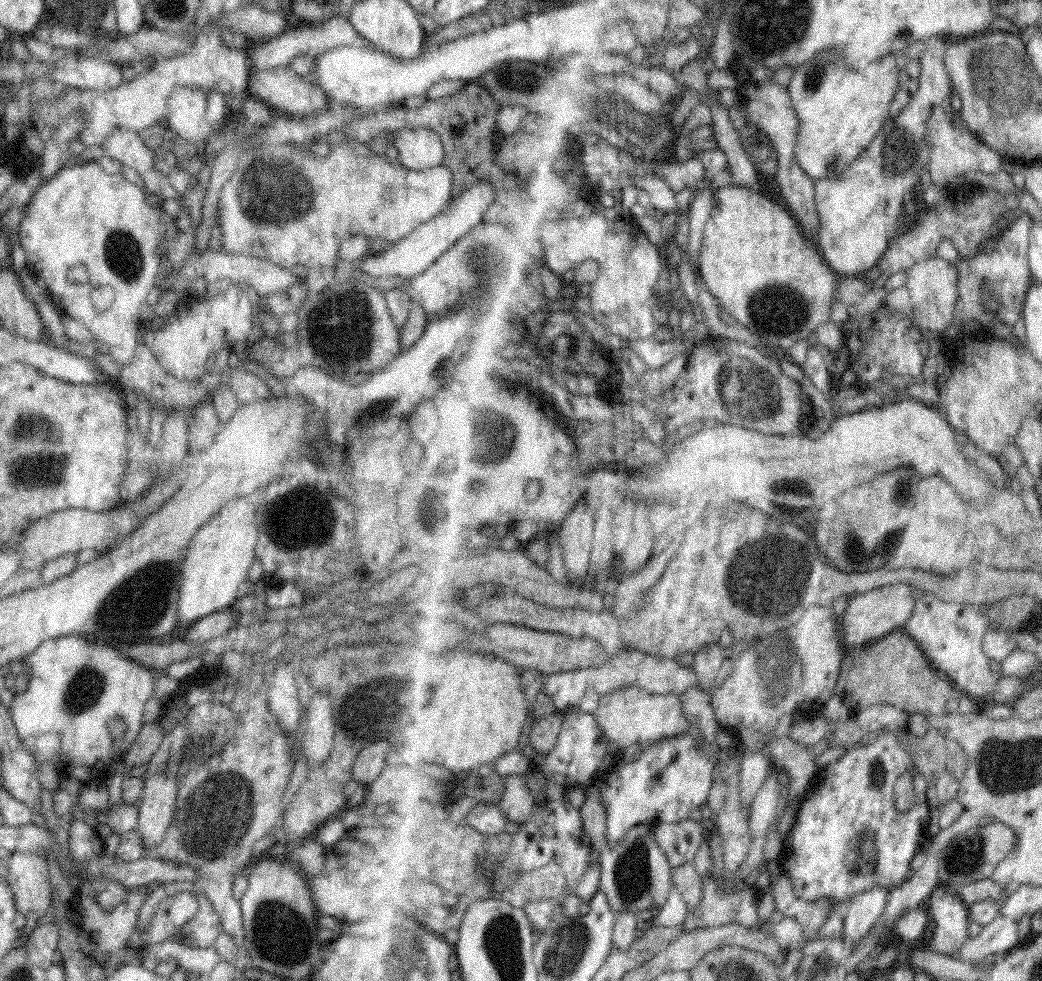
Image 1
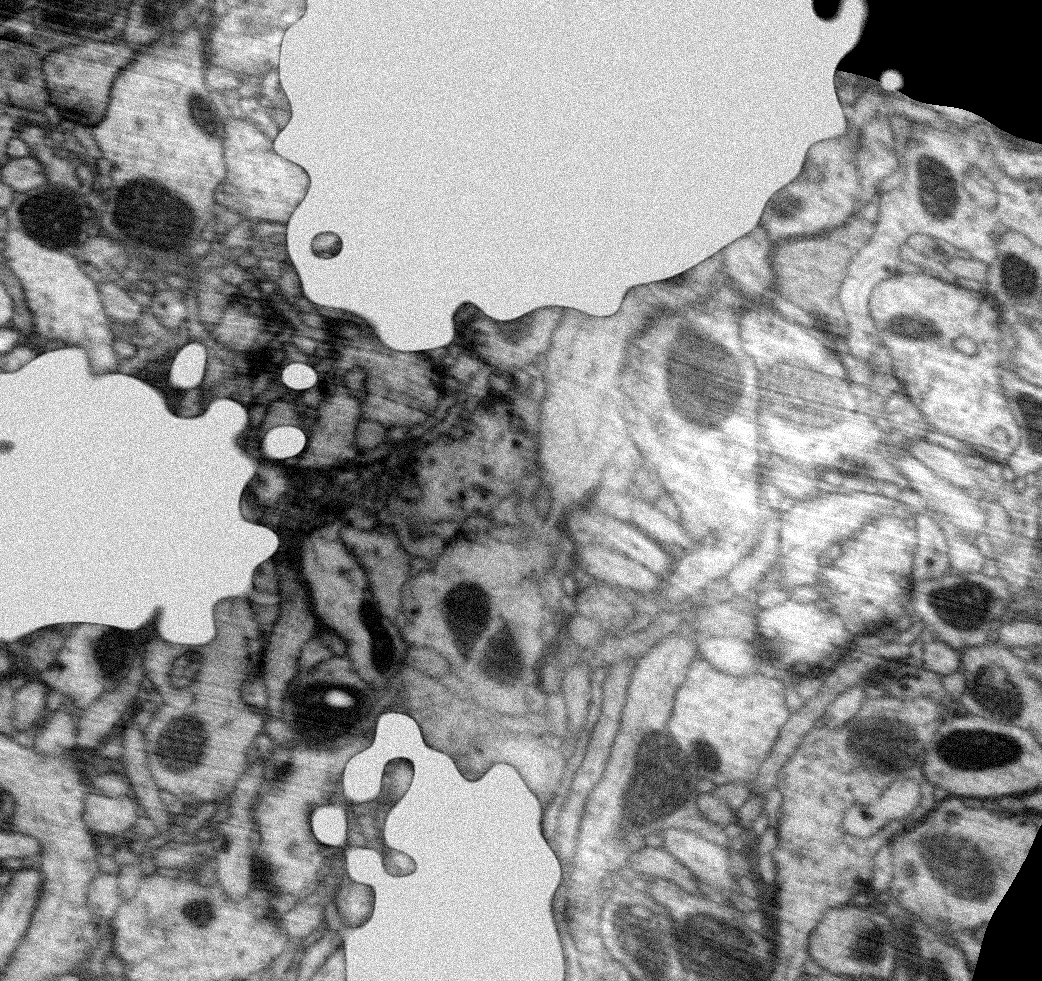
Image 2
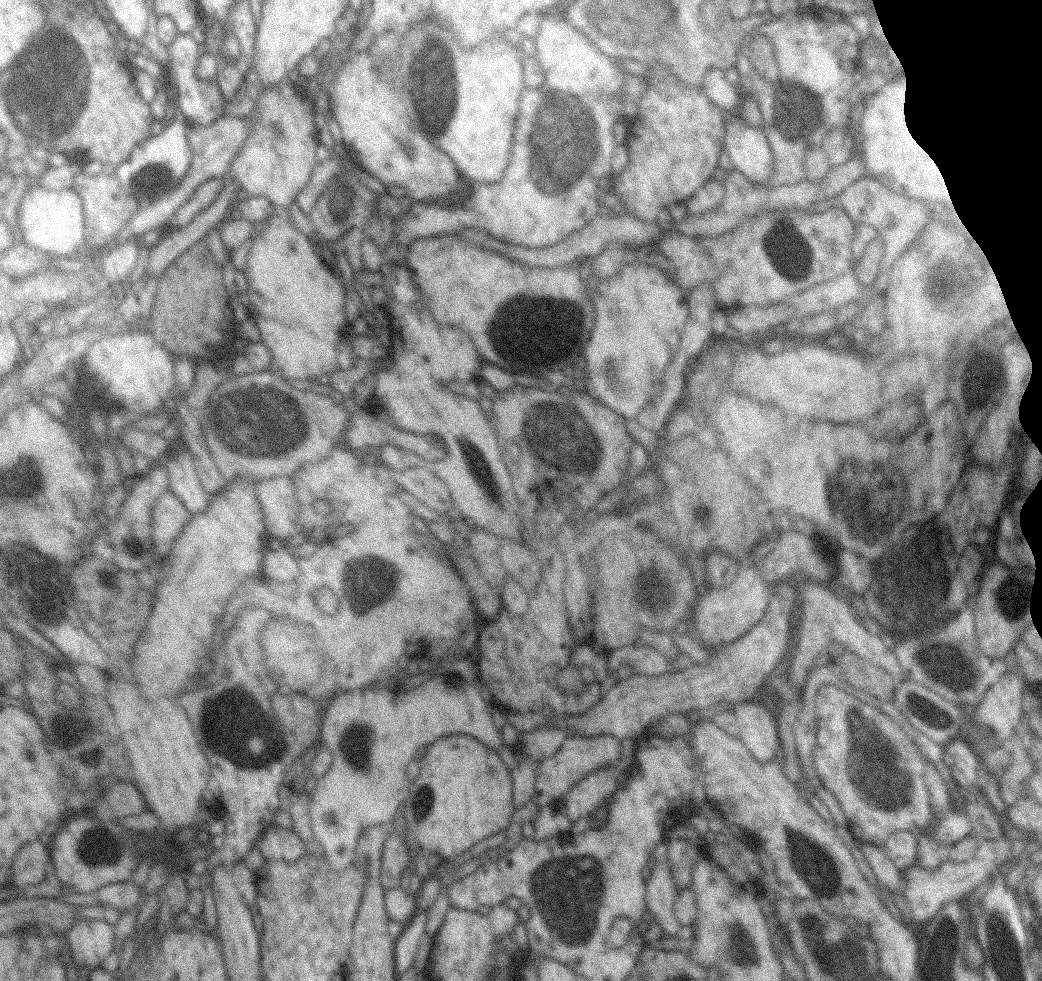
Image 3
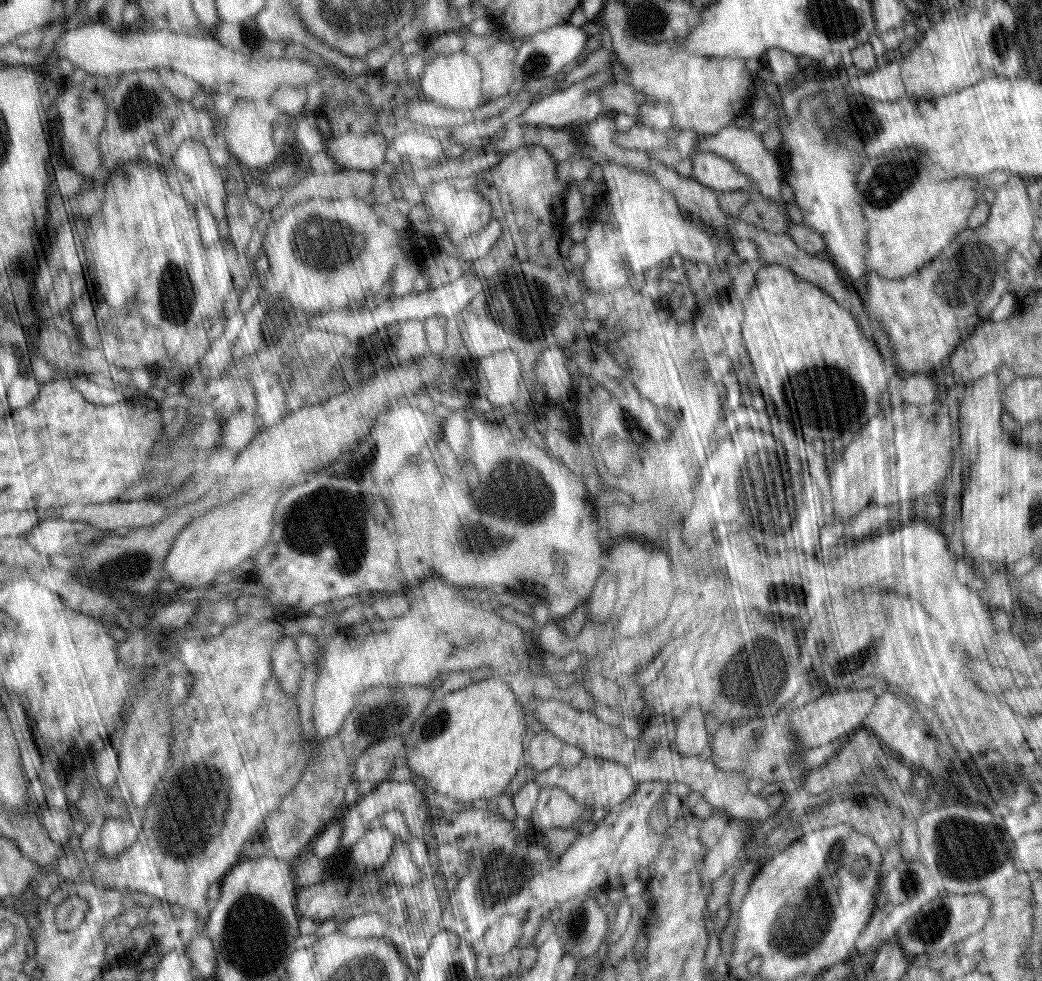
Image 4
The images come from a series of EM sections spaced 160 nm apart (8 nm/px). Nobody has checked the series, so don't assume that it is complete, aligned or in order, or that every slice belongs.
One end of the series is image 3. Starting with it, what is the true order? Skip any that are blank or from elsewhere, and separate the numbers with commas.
3, 4, 1, 2

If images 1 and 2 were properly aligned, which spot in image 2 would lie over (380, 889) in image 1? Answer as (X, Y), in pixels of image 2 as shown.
(849, 839)

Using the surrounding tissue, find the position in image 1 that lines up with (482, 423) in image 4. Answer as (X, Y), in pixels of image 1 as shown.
(460, 394)

